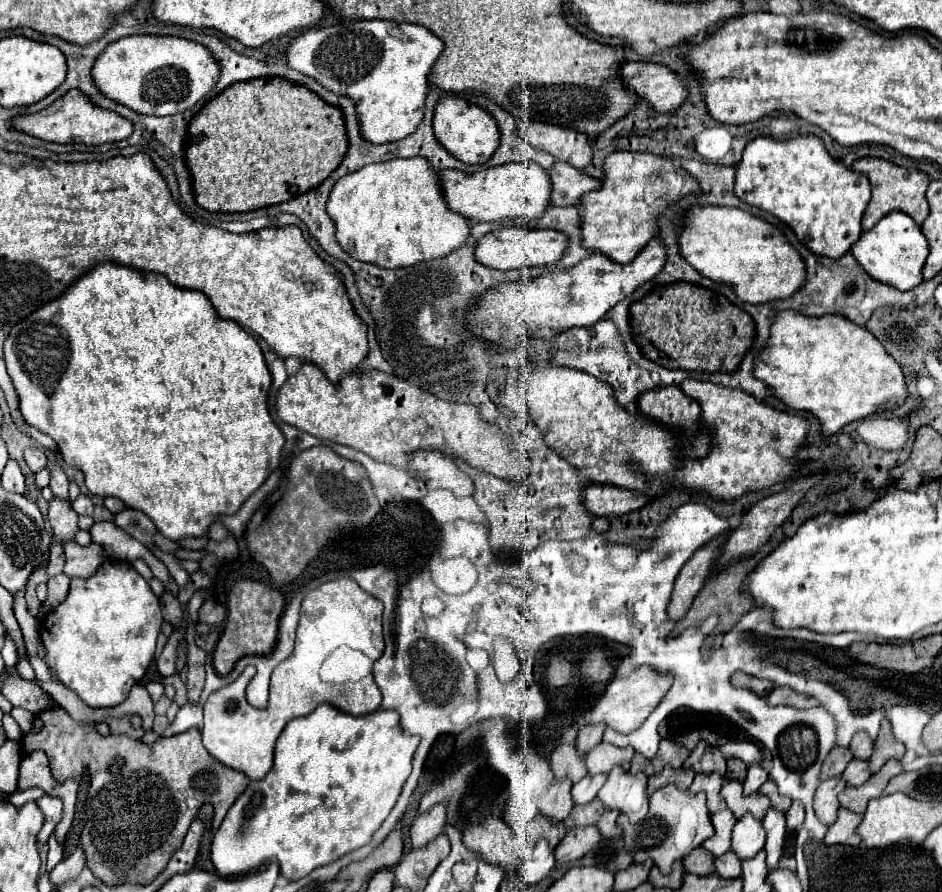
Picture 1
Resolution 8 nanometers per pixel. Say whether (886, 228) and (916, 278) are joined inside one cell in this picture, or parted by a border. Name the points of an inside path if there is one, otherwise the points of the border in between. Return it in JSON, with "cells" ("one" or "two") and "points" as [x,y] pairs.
{"cells":"one","points":[[901,277]]}

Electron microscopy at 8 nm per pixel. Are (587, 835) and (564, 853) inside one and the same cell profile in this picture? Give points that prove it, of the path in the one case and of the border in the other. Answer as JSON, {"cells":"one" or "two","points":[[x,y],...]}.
{"cells":"one","points":[[577,846]]}

